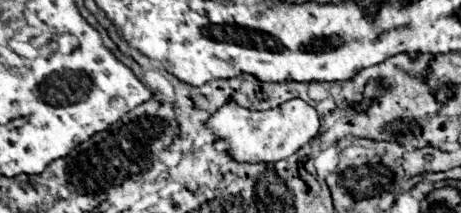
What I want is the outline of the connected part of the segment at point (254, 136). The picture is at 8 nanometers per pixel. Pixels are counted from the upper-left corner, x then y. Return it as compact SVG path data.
M290 99L276 109L268 111L250 111L234 101L222 105L206 121L206 127L218 135L218 139L228 143L228 155L238 163L274 163L280 159L290 157L302 145L306 145L320 129L320 125L306 125L318 123L316 111L306 105L302 99Z

